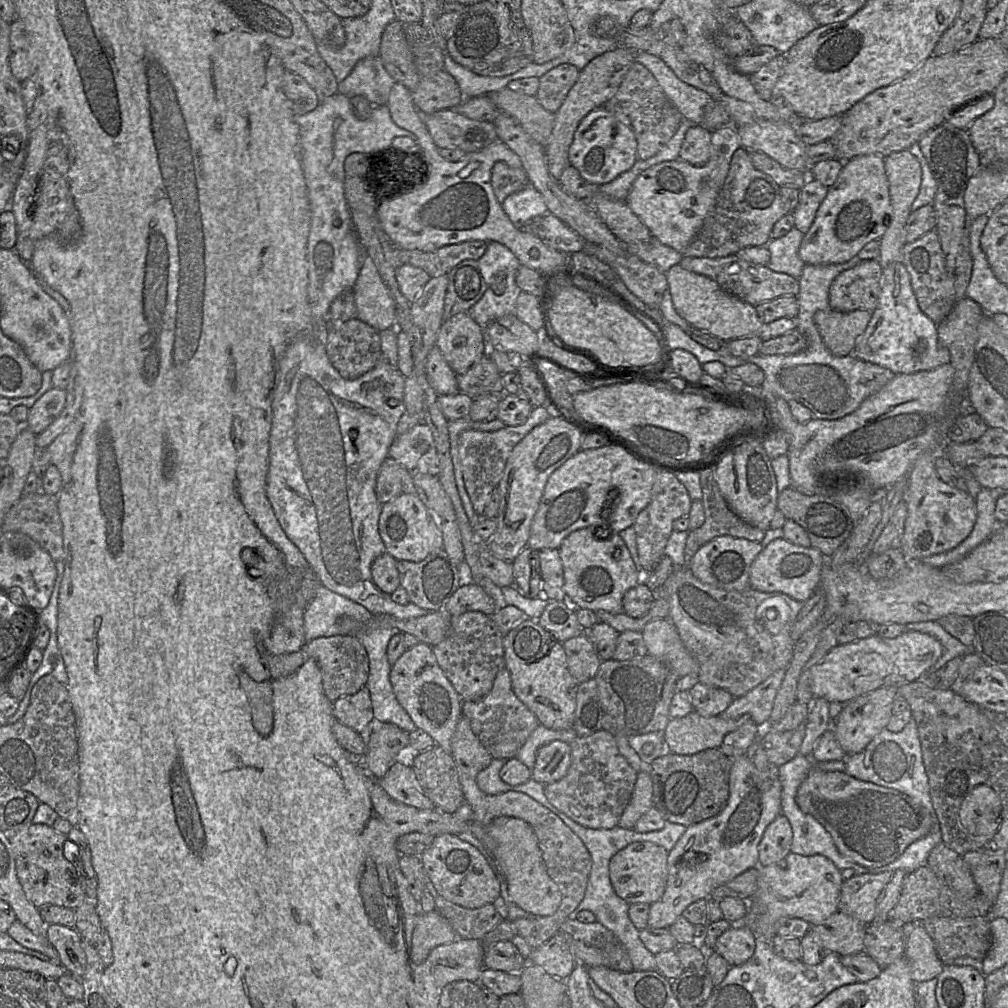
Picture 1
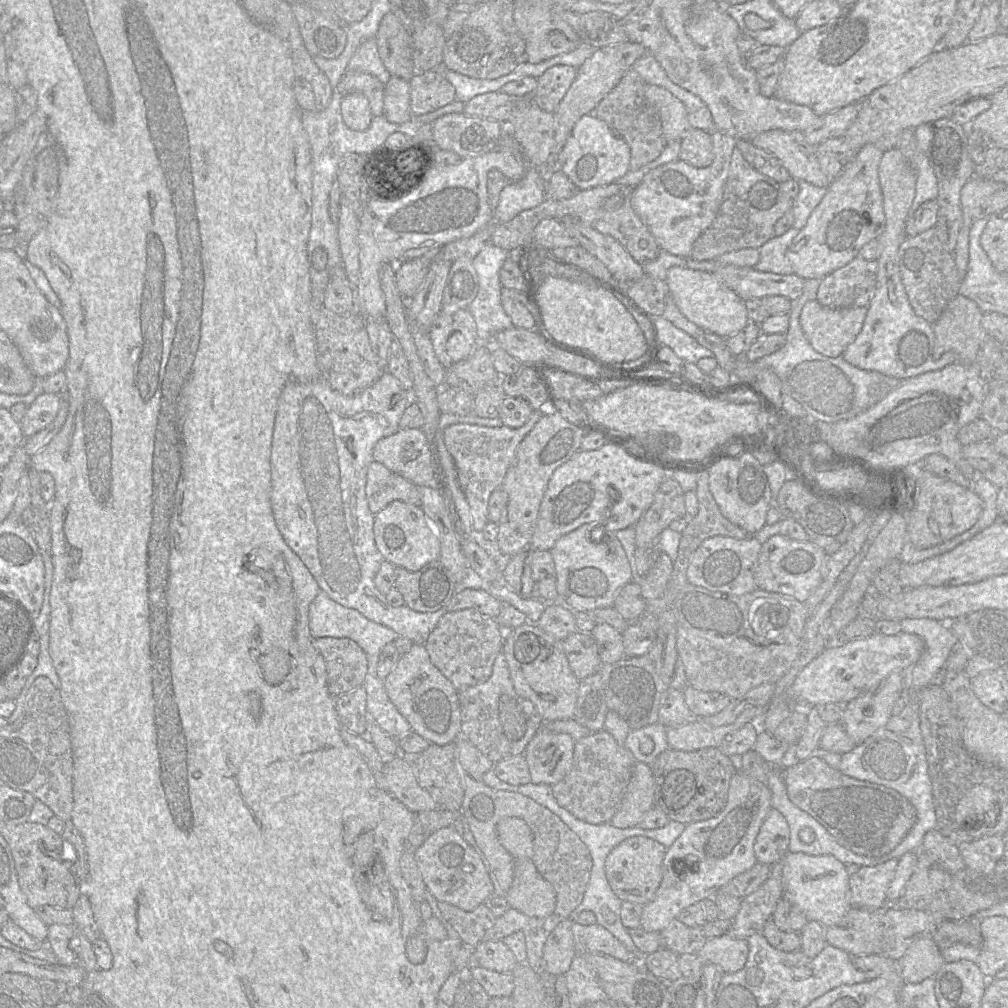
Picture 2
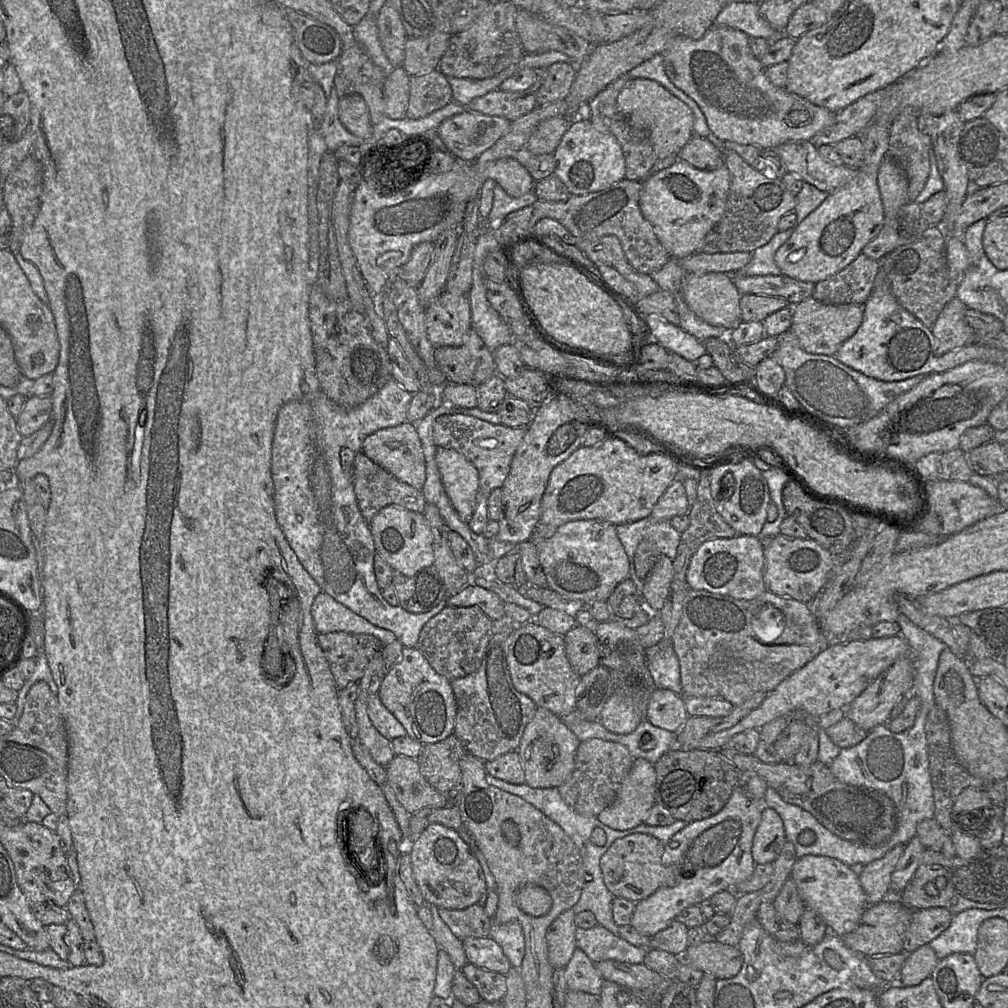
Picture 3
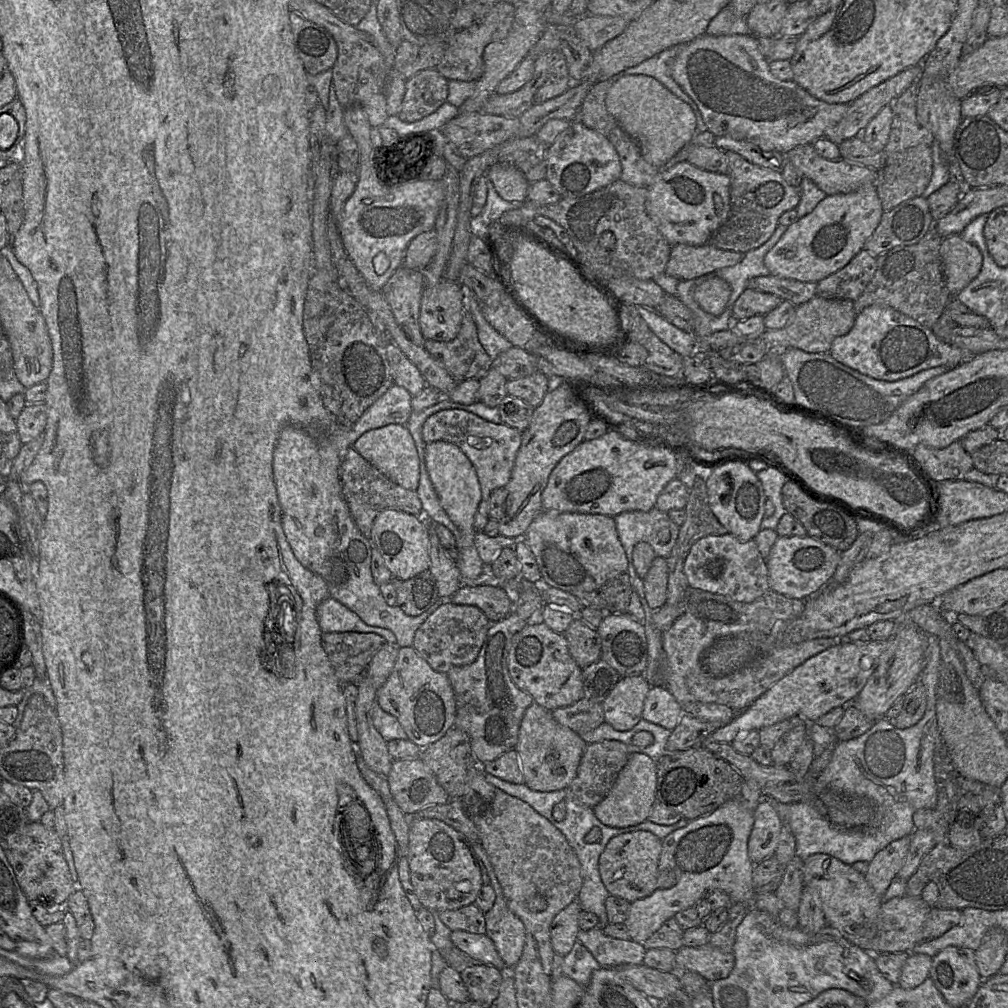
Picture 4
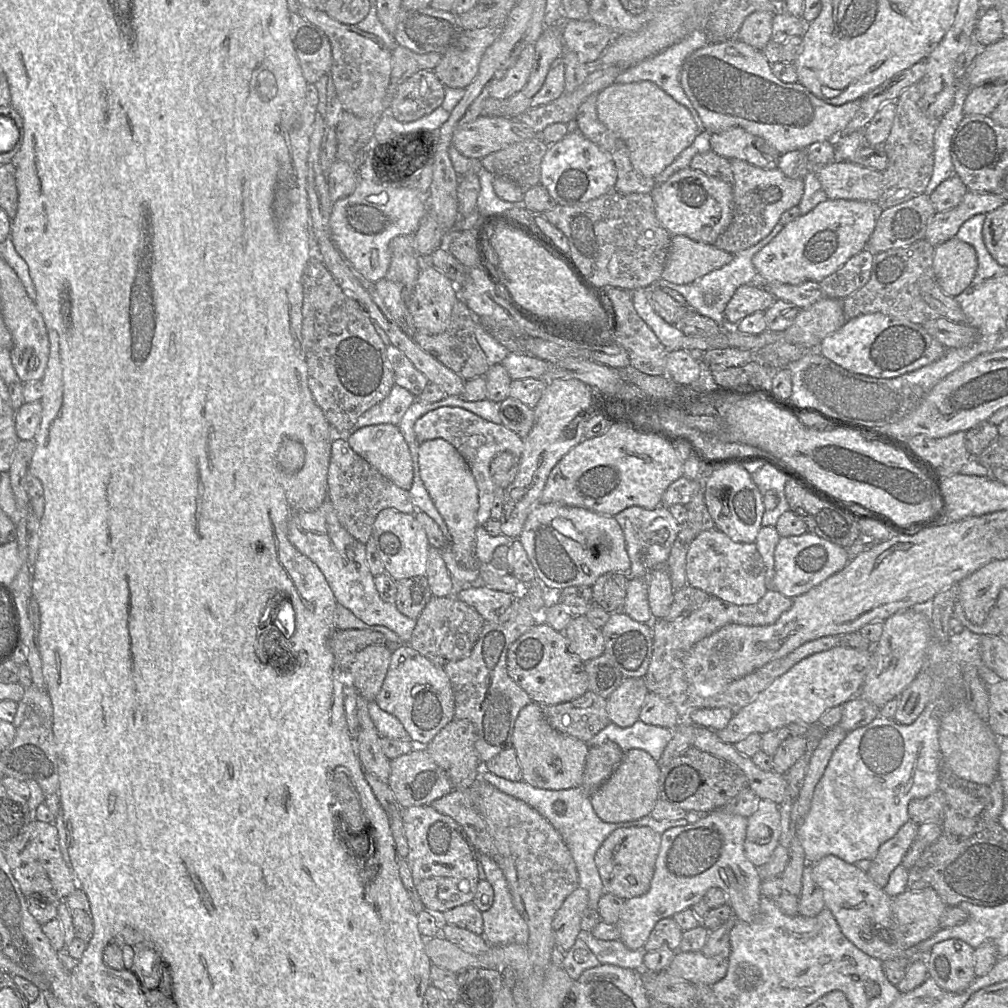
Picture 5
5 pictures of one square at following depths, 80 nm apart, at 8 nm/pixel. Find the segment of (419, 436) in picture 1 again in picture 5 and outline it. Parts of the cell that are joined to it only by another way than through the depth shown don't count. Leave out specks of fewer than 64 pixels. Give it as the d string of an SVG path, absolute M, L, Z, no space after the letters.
M379 424L362 427L346 437L350 448L397 487L409 491L413 484L414 468L409 447L398 426Z

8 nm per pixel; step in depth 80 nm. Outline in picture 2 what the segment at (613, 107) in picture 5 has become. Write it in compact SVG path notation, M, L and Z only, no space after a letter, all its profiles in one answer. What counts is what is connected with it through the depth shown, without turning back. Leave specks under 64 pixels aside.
M646 84L645 98L658 114L666 143L682 140L690 128L684 104L667 89L653 84Z

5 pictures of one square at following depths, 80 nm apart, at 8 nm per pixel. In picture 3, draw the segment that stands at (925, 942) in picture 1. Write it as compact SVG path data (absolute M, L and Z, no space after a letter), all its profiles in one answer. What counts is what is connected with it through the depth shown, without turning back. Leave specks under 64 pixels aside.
M929 944L920 946L911 954L907 954L898 984L905 987L919 985L924 979L931 977L939 960Z

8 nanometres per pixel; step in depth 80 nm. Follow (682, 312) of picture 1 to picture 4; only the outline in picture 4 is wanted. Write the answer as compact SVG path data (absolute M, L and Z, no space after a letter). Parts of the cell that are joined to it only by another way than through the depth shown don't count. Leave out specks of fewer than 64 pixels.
M712 276L695 288L694 299L705 312L718 316L727 308L730 294L729 284L717 276Z

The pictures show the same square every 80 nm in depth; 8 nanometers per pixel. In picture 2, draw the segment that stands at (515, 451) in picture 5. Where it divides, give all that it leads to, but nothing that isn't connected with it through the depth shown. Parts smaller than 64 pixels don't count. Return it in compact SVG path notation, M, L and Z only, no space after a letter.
M532 409L532 413L526 423L519 428L507 426L486 427L457 423L444 429L444 443L457 467L458 481L470 506L474 530L482 532L482 529L488 523L488 501L490 495L501 486L518 445L545 412L546 409Z

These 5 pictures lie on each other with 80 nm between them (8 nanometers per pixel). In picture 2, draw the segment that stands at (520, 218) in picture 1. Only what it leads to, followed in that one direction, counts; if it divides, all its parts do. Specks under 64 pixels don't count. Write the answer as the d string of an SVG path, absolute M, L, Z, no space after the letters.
M527 166L522 179L510 182L501 191L493 220L508 222L519 213L541 204L546 199L545 177L536 168Z

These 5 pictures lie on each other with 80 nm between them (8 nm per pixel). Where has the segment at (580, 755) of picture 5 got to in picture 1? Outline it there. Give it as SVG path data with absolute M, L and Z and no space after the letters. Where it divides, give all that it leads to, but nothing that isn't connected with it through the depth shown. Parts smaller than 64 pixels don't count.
M555 740L538 750L531 778L546 786L561 780L567 774L570 766L570 743Z

